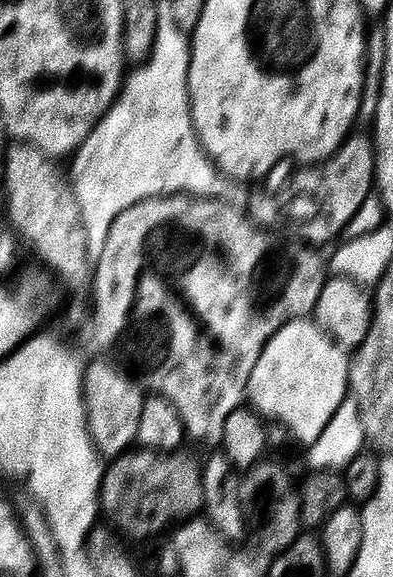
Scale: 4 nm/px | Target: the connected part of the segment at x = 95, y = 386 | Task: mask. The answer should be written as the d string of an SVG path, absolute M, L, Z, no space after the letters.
M93 363L85 367L85 416L89 419L93 444L106 460L112 461L134 446L146 396L141 395L142 388L136 382L133 384L120 366L109 363Z

